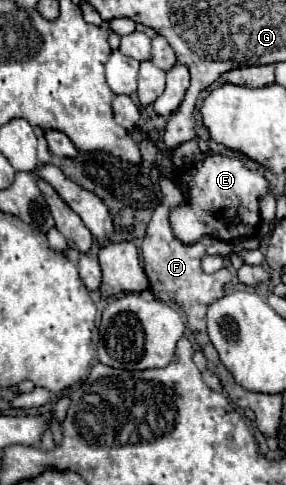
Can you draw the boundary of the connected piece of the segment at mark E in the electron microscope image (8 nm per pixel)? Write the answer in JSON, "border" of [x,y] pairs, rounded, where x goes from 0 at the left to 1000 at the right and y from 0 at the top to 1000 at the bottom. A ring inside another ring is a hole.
{"border":[[[755,318],[741,326],[720,326],[699,342],[685,342],[657,355],[636,355],[629,379],[664,392],[664,404],[650,412],[650,425],[615,429],[594,441],[594,462],[608,470],[608,482],[636,499],[671,503],[706,482],[748,482],[783,495],[825,495],[846,487],[895,482],[895,470],[909,462],[902,408],[916,400],[944,396],[944,388],[937,388],[930,367],[916,359],[867,351],[832,322]],[[811,462],[825,462],[832,470],[825,474],[804,470]]]}

